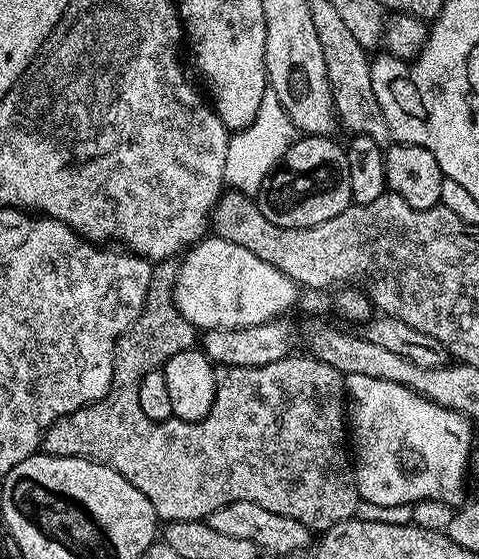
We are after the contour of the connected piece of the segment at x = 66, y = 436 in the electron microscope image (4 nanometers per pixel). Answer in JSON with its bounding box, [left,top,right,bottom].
[41,259,359,531]

